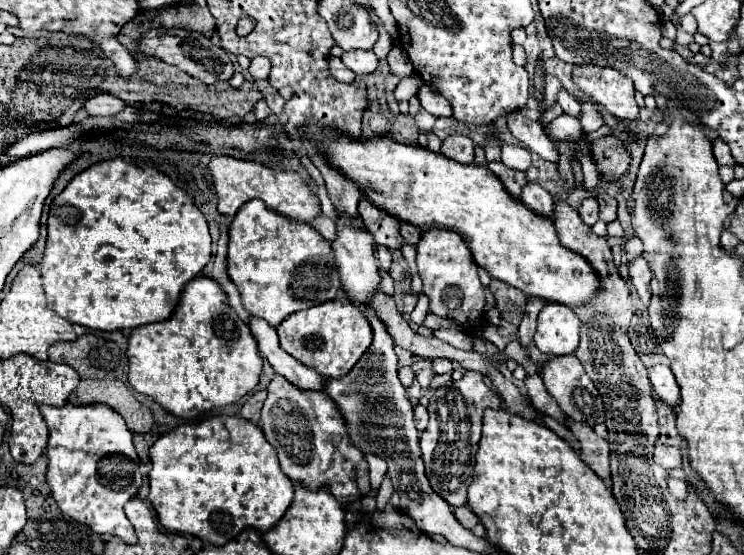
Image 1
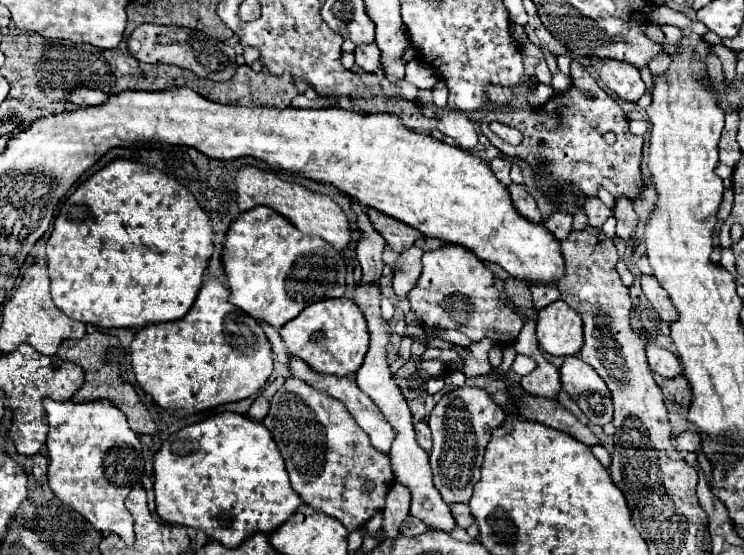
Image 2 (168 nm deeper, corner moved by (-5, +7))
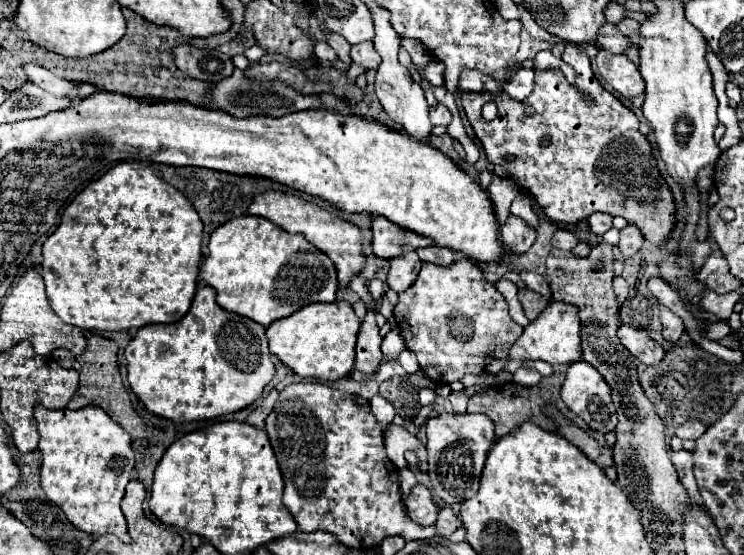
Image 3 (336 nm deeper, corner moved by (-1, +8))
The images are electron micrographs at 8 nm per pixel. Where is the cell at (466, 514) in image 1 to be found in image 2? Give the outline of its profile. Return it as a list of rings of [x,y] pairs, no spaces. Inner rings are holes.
[[[455,503],[455,505],[451,505],[451,513],[453,513],[453,517],[455,517],[457,525],[459,525],[459,527],[463,527],[463,529],[467,529],[469,525],[473,525],[473,523],[475,523],[475,517],[471,515],[469,505]]]

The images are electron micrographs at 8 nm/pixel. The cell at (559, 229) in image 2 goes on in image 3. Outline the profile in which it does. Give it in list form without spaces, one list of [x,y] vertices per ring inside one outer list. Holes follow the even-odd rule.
[[[557,230],[551,244],[561,250],[573,250],[579,244],[579,238],[575,234],[571,234],[569,230]]]

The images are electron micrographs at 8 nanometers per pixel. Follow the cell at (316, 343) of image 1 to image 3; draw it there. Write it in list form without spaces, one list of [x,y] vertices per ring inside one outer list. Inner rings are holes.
[[[349,302],[311,304],[299,312],[275,320],[267,328],[269,350],[285,366],[299,376],[313,376],[321,380],[339,380],[349,376],[355,366],[355,342],[361,322]]]

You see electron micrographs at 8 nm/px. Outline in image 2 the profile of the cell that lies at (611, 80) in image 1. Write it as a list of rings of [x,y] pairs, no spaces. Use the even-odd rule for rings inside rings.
[[[595,59],[595,71],[599,79],[623,101],[637,103],[645,93],[645,83],[641,81],[639,69],[623,61]]]

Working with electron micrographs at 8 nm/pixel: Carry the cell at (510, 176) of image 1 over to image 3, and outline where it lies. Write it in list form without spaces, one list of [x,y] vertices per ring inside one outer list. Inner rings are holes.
[[[511,214],[507,218],[507,224],[501,228],[499,240],[507,252],[525,254],[535,242],[535,230],[529,228],[521,218]]]

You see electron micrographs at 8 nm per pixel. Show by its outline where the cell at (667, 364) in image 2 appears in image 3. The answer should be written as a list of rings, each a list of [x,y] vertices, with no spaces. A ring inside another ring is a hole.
[[[621,324],[617,330],[617,336],[619,336],[621,344],[643,364],[655,364],[655,362],[663,360],[663,356],[665,356],[663,346],[659,342],[651,340],[649,334],[641,328]]]

